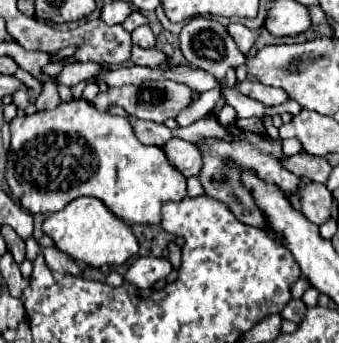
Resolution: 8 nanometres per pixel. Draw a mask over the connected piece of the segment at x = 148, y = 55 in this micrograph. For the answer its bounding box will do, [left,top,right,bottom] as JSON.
[129,45,167,67]

